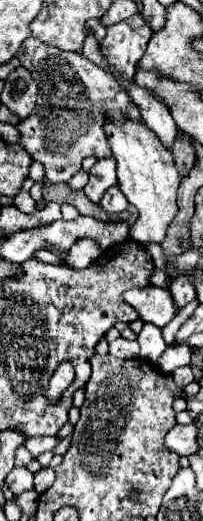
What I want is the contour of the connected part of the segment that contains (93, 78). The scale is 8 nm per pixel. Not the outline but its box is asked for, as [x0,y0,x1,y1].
[16,37,140,201]

